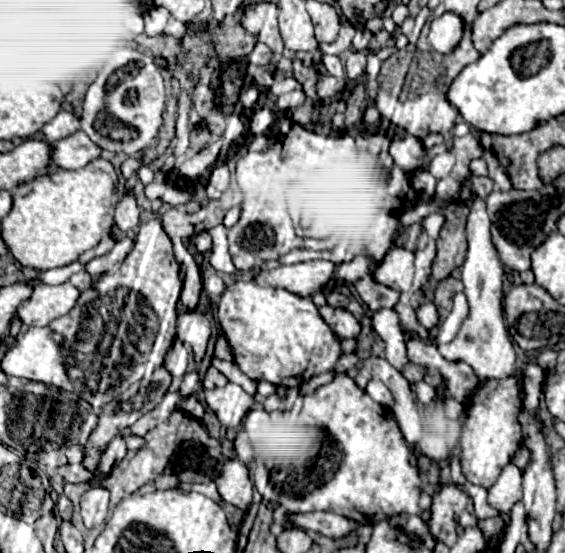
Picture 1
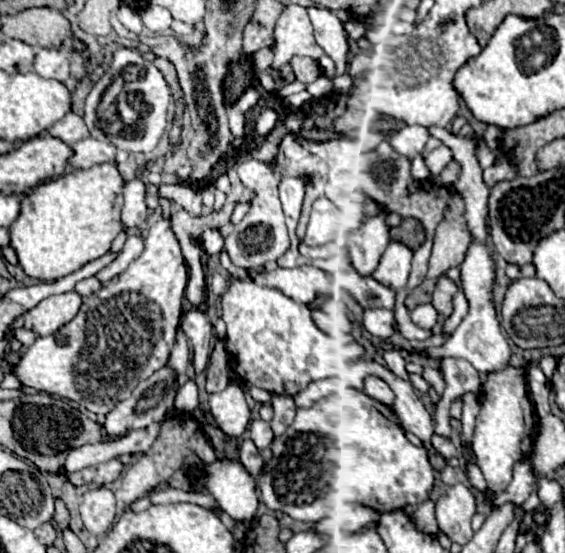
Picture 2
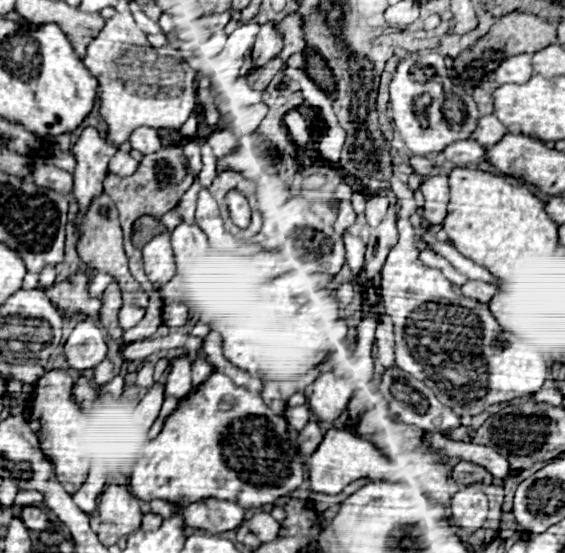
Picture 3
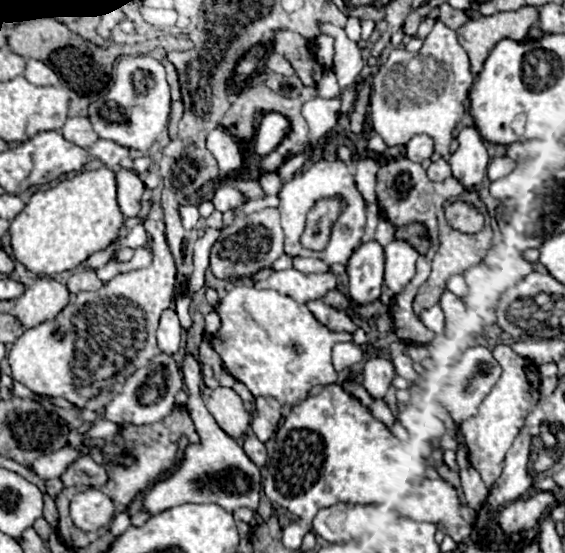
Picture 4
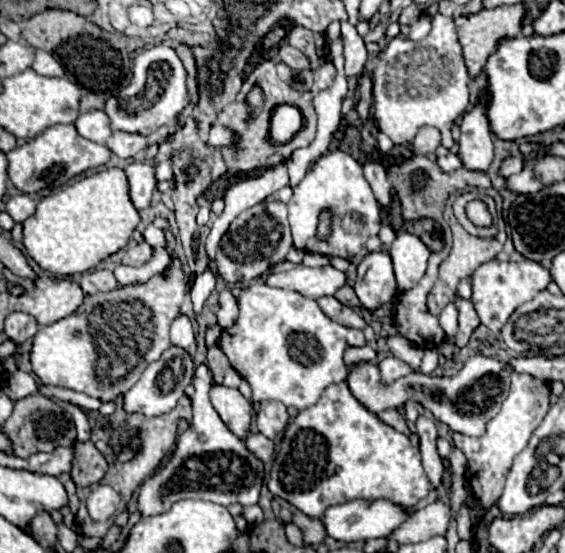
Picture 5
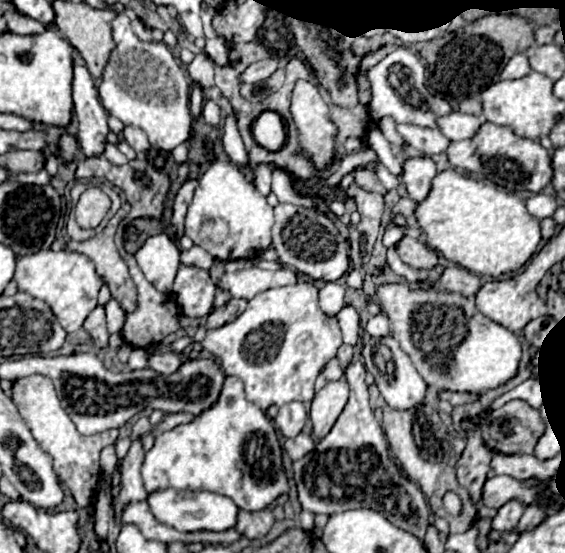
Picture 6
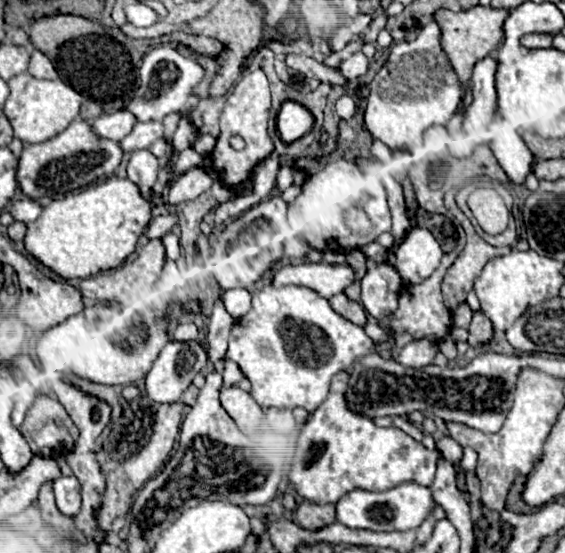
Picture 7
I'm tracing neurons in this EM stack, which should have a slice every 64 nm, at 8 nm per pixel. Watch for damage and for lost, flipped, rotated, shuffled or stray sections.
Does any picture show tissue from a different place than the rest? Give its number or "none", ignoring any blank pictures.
none

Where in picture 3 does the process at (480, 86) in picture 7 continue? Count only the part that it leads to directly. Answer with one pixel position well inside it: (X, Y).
(91, 155)

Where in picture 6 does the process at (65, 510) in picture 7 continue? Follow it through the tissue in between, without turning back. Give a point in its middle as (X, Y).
(495, 492)

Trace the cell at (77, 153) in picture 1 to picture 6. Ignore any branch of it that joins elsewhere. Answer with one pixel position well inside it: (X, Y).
(428, 141)

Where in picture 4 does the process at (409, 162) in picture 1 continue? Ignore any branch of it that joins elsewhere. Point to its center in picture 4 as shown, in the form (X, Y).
(420, 147)

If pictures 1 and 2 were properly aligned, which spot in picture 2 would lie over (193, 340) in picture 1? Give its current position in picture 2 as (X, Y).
(194, 339)

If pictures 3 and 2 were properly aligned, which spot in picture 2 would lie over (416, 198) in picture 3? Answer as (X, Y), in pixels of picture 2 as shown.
(155, 194)

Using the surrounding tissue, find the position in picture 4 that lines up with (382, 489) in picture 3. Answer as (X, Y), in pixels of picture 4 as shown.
(189, 505)

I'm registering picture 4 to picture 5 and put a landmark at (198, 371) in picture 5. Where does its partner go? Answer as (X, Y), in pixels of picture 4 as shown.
(189, 374)

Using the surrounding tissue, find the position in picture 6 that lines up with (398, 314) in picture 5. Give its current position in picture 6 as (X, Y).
(171, 316)

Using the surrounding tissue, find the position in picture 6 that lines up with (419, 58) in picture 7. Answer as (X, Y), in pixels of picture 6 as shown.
(139, 58)

